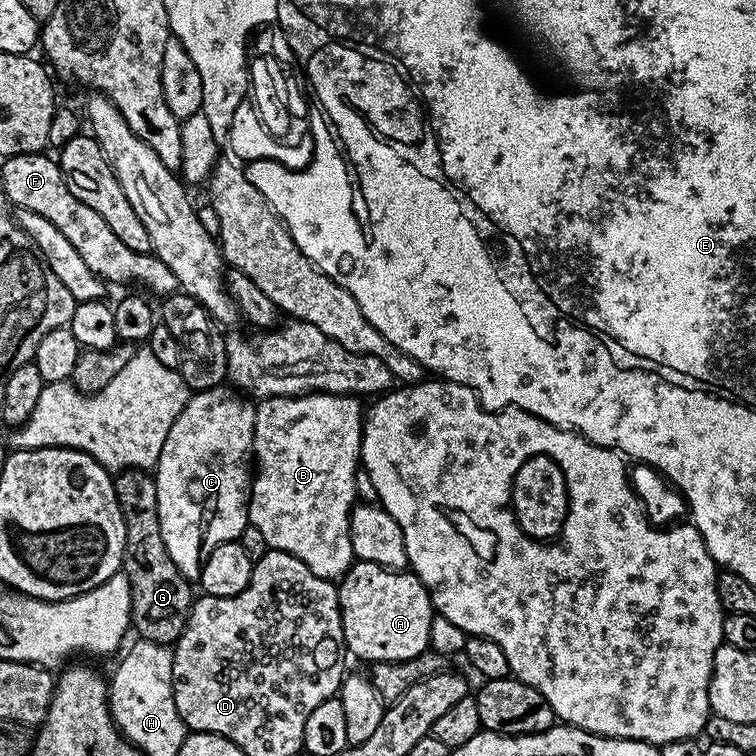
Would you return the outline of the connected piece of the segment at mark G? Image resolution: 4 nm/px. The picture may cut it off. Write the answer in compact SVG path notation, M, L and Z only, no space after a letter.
M126 468L115 473L112 485L122 510L122 522L128 528L122 574L130 582L131 627L141 640L175 645L194 603L193 585L181 574L178 566L174 566L174 558L166 554L166 542L162 542L158 518L156 477L143 468Z

